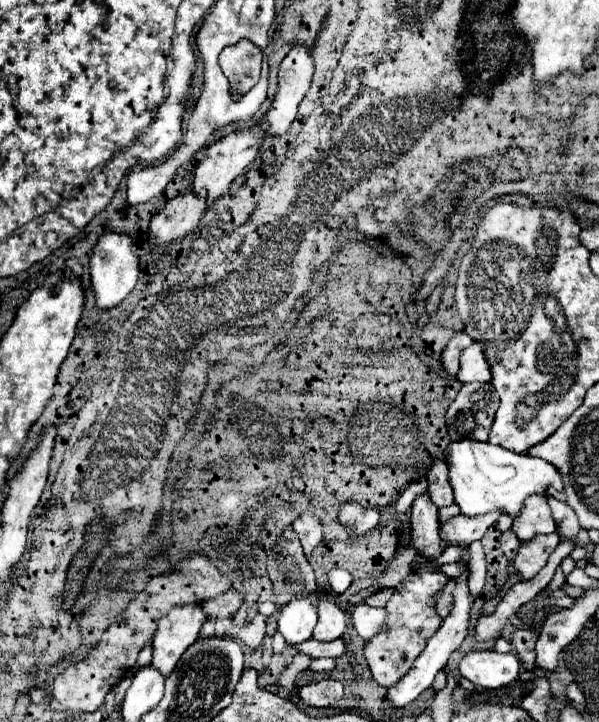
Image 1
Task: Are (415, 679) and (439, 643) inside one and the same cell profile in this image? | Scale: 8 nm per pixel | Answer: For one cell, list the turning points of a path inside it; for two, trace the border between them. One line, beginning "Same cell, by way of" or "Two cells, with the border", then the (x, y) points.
Same cell, by way of (432, 663)

